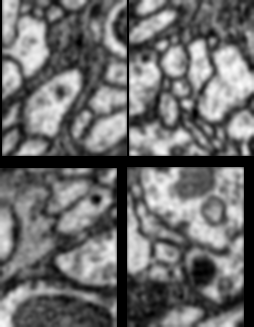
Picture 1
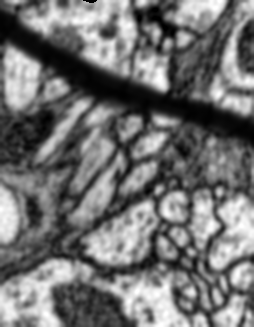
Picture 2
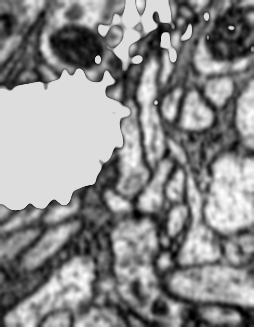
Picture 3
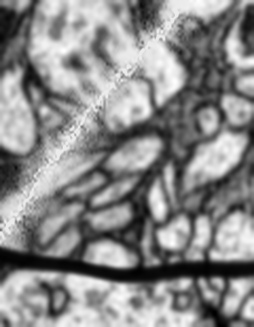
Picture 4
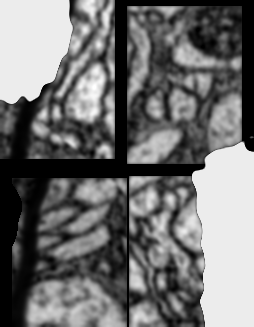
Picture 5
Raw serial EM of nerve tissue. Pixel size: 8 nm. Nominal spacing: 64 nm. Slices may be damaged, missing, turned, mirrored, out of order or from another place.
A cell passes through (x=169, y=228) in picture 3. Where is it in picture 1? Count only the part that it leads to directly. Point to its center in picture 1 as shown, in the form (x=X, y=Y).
(x=180, y=88)

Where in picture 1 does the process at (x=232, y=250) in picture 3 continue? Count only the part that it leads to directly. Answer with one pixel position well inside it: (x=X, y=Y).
(x=244, y=127)

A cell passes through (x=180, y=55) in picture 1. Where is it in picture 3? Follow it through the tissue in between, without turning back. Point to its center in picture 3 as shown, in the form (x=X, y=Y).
(x=177, y=192)

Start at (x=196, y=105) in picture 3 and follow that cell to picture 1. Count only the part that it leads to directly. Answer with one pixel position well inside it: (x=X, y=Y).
(x=107, y=100)

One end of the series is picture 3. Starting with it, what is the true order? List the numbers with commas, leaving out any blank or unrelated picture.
3, 5, 4, 2, 1

